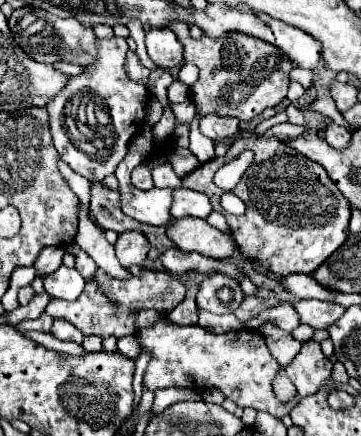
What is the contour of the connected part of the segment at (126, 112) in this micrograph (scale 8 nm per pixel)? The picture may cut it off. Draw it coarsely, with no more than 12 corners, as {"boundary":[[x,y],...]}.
{"boundary":[[126,40],[46,104],[60,158],[90,182],[116,170],[144,124],[146,84]]}

